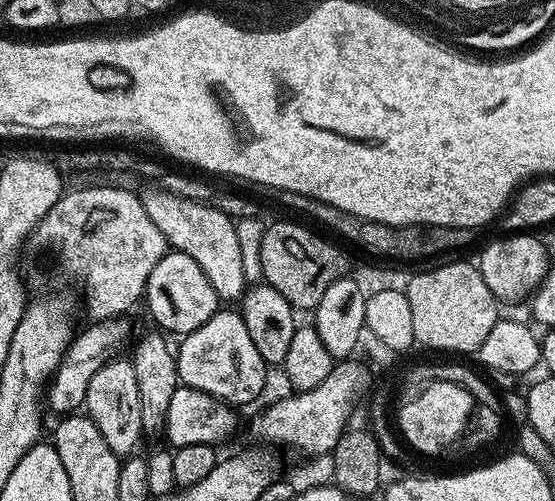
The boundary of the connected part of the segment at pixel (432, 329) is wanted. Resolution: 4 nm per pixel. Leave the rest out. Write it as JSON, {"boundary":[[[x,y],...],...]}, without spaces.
{"boundary":[[[444,263],[413,274],[407,280],[406,294],[415,342],[436,351],[476,353],[502,315],[479,266],[473,264],[471,267],[468,263]]]}

